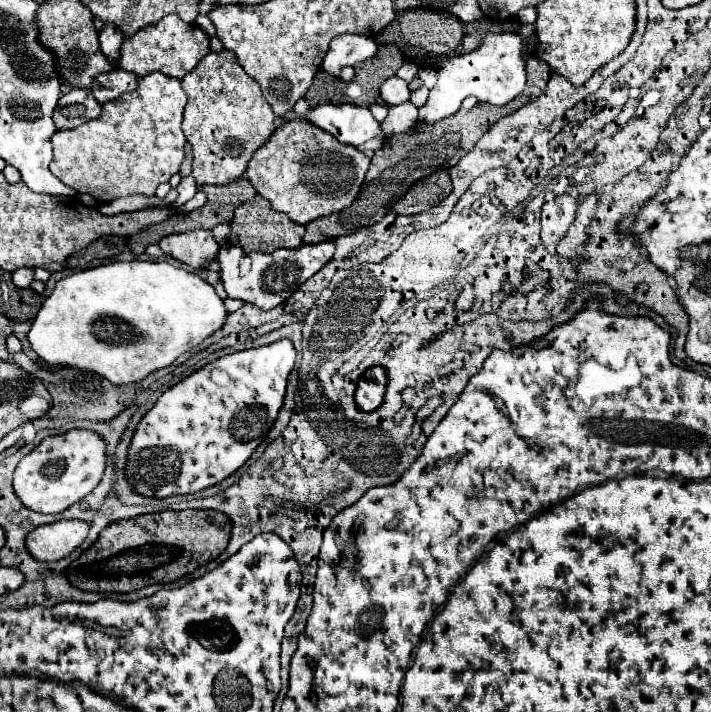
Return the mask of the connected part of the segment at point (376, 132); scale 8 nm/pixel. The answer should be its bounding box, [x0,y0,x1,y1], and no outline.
[304,103,382,147]

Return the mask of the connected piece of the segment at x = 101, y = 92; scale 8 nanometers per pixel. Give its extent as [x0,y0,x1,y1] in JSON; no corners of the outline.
[90,71,136,103]

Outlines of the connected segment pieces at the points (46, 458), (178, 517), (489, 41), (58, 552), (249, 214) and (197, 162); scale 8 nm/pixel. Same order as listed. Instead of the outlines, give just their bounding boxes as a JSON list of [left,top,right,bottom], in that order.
[[14,429,106,513],[64,511,230,593],[410,33,526,123],[26,519,90,561],[228,195,304,253],[182,51,276,187]]

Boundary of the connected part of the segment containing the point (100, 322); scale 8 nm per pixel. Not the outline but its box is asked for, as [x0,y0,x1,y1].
[28,261,226,385]

